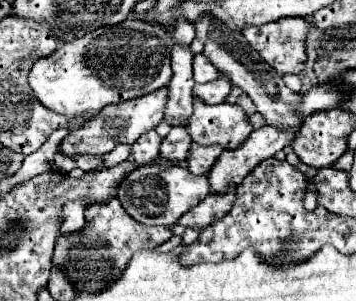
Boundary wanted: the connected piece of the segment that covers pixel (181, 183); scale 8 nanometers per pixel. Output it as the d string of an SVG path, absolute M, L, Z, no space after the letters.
M153 163L145 167L133 169L129 177L119 185L117 199L121 201L123 209L139 223L143 225L165 225L171 227L183 217L197 201L203 201L209 195L209 181L205 175L197 177L189 173L187 167L181 165L165 165L165 163Z

